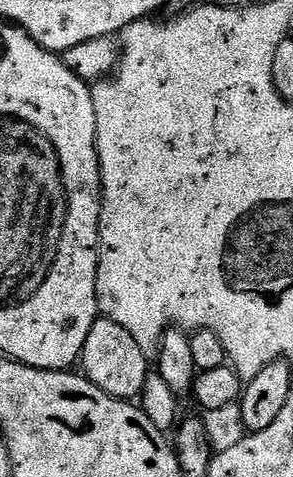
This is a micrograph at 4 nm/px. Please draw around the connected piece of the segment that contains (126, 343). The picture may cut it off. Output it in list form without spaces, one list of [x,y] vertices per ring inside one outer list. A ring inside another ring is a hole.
[[[99,317],[85,341],[80,359],[83,375],[96,384],[106,395],[122,401],[137,399],[150,373],[145,350],[132,338],[126,328],[121,328],[111,318]],[[82,366],[82,367],[81,367]]]

